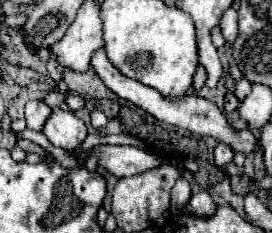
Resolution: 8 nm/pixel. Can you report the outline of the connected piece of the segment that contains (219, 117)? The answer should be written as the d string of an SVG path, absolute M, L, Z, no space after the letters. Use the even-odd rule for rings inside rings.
M98 51L98 55L94 55L92 67L94 67L94 71L100 75L100 79L106 83L108 89L112 89L118 97L122 97L122 99L134 103L136 107L144 109L146 113L150 113L150 115L156 117L158 121L164 121L164 123L170 123L170 125L178 125L178 127L182 127L182 129L192 131L194 135L202 135L202 137L204 137L204 135L210 135L210 137L218 139L218 141L224 141L226 145L230 145L232 151L242 151L244 155L256 149L254 135L252 135L250 131L246 131L246 129L242 129L242 131L232 131L232 129L228 127L228 123L226 123L226 117L222 115L222 111L220 111L212 101L206 101L206 99L200 97L200 95L184 95L184 97L180 97L180 99L172 99L172 101L170 101L170 99L162 97L156 89L152 89L152 87L148 87L148 85L142 85L140 81L134 81L134 79L122 75L122 73L108 61L108 57L106 57L104 51Z

